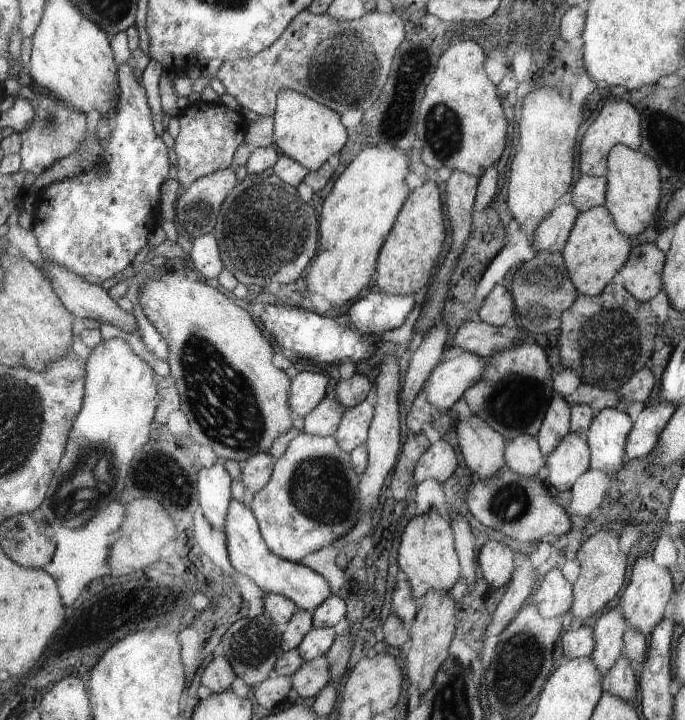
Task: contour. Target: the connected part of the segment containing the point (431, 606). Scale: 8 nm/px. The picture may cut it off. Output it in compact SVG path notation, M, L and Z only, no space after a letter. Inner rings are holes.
M429 592L425 596L425 606L411 628L411 642L403 650L405 668L407 668L407 688L409 684L417 686L421 694L429 694L437 684L437 676L445 662L451 658L451 646L457 638L457 600L447 592Z

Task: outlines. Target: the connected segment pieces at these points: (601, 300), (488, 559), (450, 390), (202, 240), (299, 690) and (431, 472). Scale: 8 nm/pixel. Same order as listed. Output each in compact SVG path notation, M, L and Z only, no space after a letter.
M609 284L595 298L579 296L573 300L573 308L565 310L561 316L563 324L559 328L559 358L567 370L575 370L581 384L601 386L607 390L619 390L635 372L645 368L645 360L653 352L653 338L657 338L655 314L649 310L649 302L635 300L623 286Z
M493 540L479 550L479 566L491 586L503 588L505 584L513 582L517 572L515 556L515 550L511 550L507 544L501 544L499 540Z
M463 352L459 358L439 364L423 392L427 392L427 398L435 408L449 412L449 408L465 398L469 386L477 384L477 380L483 378L485 368L485 358L473 352Z
M205 234L193 240L193 254L189 256L189 262L191 262L191 272L197 272L205 280L217 278L227 268L215 234Z
M317 658L313 662L305 662L301 666L301 670L291 678L293 680L293 688L295 688L295 696L301 698L311 698L311 696L319 696L319 692L331 682L331 664L329 660Z
M441 438L421 458L421 462L417 466L417 472L415 472L415 484L425 482L427 478L433 478L433 480L439 480L441 484L445 484L449 478L453 478L457 468L459 468L457 448L451 442Z

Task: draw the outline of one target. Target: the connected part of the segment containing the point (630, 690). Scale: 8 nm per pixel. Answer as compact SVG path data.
M621 656L615 666L603 676L603 692L609 692L629 704L635 702L635 692L637 692L637 680L635 680L635 668L633 664Z

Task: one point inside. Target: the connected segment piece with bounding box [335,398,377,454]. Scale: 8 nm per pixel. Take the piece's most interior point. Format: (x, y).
(353, 433)

